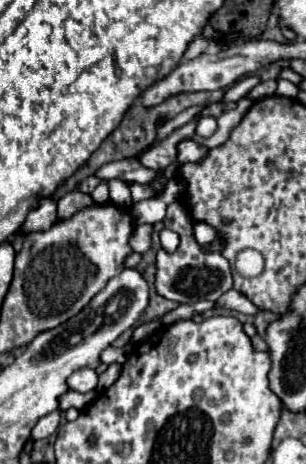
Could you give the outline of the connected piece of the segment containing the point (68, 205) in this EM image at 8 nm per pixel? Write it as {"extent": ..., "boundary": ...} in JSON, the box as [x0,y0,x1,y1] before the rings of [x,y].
{"extent":[57,191,95,221],"boundary":[[[81,191],[67,193],[67,195],[57,203],[57,219],[59,219],[59,221],[69,219],[69,217],[73,217],[77,211],[85,209],[87,205],[89,205],[89,207],[95,205],[95,201],[91,199],[91,195],[81,193]]]}

